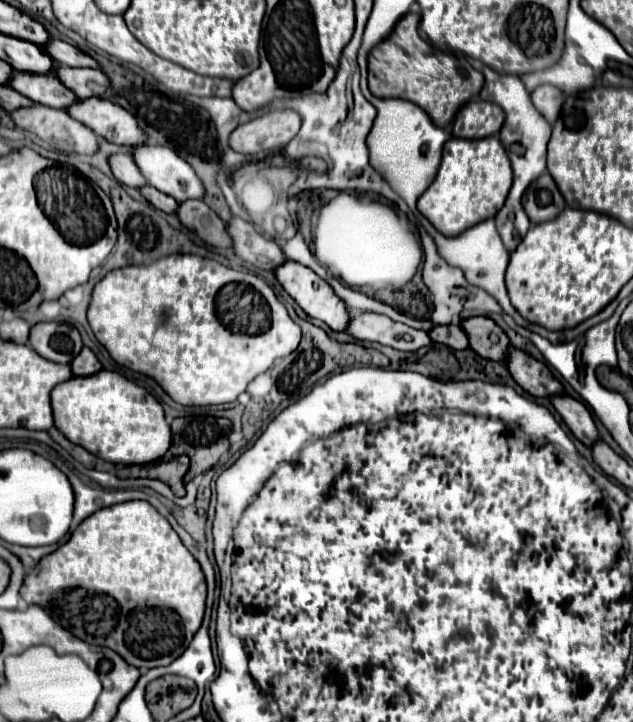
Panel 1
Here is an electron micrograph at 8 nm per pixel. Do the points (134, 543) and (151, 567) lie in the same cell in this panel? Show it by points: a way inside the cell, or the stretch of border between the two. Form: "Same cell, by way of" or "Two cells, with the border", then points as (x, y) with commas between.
Same cell, by way of (142, 555)

